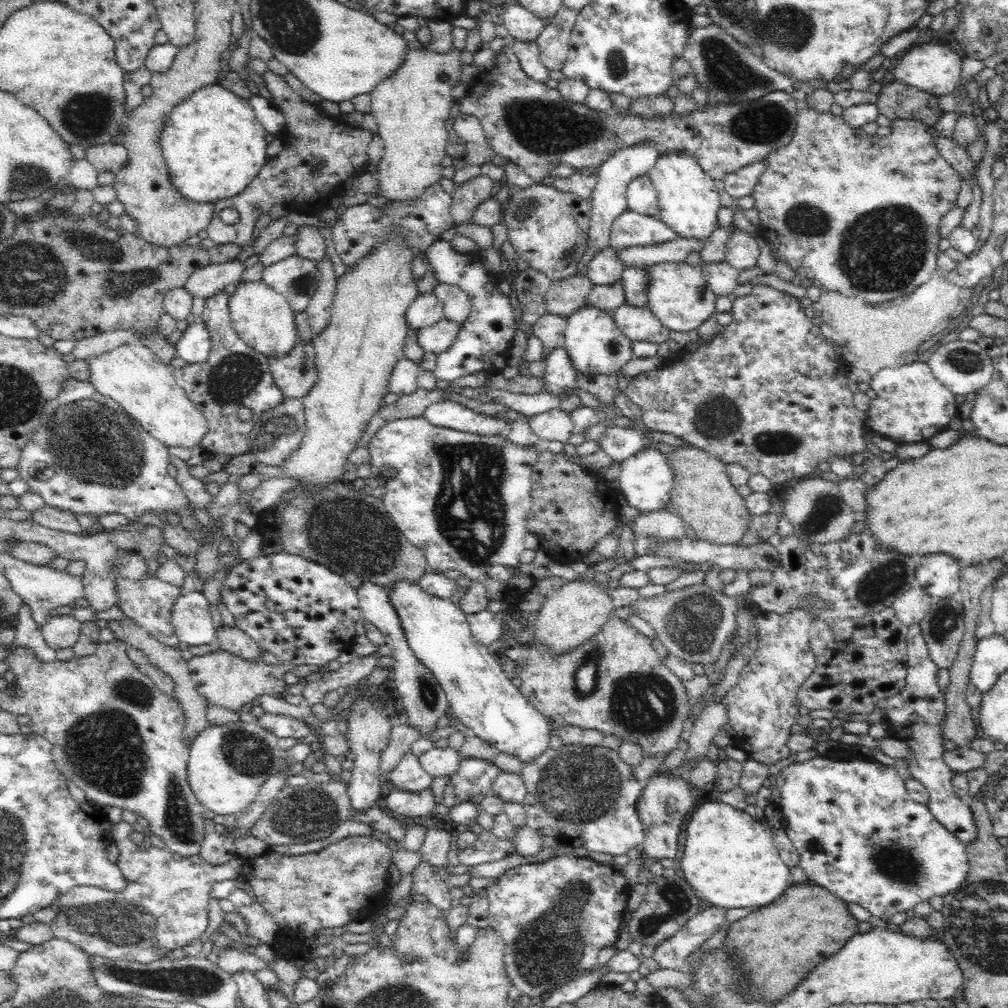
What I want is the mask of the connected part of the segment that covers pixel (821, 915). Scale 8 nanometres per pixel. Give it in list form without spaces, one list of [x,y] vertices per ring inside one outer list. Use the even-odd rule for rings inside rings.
[[[810,882],[791,886],[773,903],[748,913],[731,924],[725,946],[741,956],[741,968],[747,974],[746,985],[752,1000],[782,1000],[796,984],[826,956],[842,948],[846,940],[858,934],[858,921],[850,914],[848,903]]]

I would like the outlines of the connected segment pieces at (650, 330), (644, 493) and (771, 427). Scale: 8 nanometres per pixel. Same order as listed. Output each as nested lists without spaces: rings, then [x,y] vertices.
[[[626,302],[612,314],[618,328],[631,342],[644,340],[659,345],[669,340],[671,331],[658,321],[648,304],[636,307]]]
[[[648,447],[638,450],[636,454],[632,454],[620,463],[621,469],[617,479],[626,502],[646,513],[665,508],[666,501],[670,499],[670,492],[675,486],[674,471],[670,466],[667,455],[657,448]]]
[[[758,284],[752,288],[750,293],[734,299],[731,314],[732,322],[720,330],[712,344],[697,344],[690,348],[690,354],[674,360],[666,368],[658,367],[628,377],[629,382],[624,393],[642,411],[644,426],[656,432],[674,434],[686,440],[690,446],[712,453],[726,465],[737,462],[747,468],[750,474],[760,473],[767,476],[772,484],[780,484],[780,482],[786,482],[786,480],[808,473],[818,473],[818,464],[822,461],[838,457],[850,458],[853,454],[860,454],[862,450],[865,450],[864,437],[862,437],[865,417],[854,407],[853,394],[846,383],[847,377],[843,373],[846,370],[846,364],[835,358],[833,346],[822,335],[820,328],[812,324],[812,318],[808,317],[800,299],[766,284]]]

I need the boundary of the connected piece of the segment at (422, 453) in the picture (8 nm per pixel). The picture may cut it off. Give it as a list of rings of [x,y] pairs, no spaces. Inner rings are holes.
[[[424,416],[416,418],[397,418],[392,422],[387,422],[378,430],[374,438],[370,439],[369,448],[369,463],[371,467],[371,474],[379,477],[382,480],[386,492],[381,498],[383,500],[386,510],[389,512],[390,518],[396,523],[396,526],[402,531],[403,536],[416,546],[428,563],[430,571],[444,572],[444,570],[460,570],[471,580],[480,580],[482,576],[486,576],[491,566],[494,564],[502,564],[505,566],[517,566],[520,562],[520,555],[526,549],[524,545],[524,538],[526,537],[527,517],[531,508],[531,484],[532,484],[532,467],[531,465],[536,460],[538,452],[534,447],[520,447],[510,443],[507,439],[501,436],[482,436],[470,434],[467,432],[458,432],[450,428],[440,428],[430,424],[430,421]],[[382,468],[393,469],[393,475],[389,477],[384,476]]]

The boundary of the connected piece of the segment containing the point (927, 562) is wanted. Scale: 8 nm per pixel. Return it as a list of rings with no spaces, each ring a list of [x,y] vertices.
[[[945,552],[918,557],[916,583],[934,599],[957,596],[961,584],[960,563]]]

